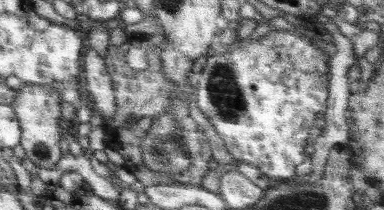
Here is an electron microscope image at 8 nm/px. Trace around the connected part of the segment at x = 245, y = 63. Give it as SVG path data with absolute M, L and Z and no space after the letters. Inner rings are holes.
M273 30L254 44L221 55L212 53L204 59L196 73L197 108L213 124L236 163L249 162L272 180L291 178L295 166L307 160L305 142L309 138L309 128L328 108L327 60L327 54L317 50L305 38L292 32Z

